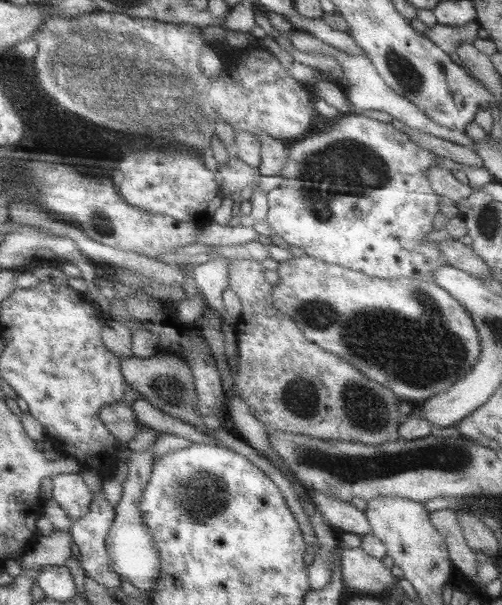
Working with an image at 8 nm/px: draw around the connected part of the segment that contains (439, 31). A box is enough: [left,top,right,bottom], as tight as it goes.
[425,20,480,54]

